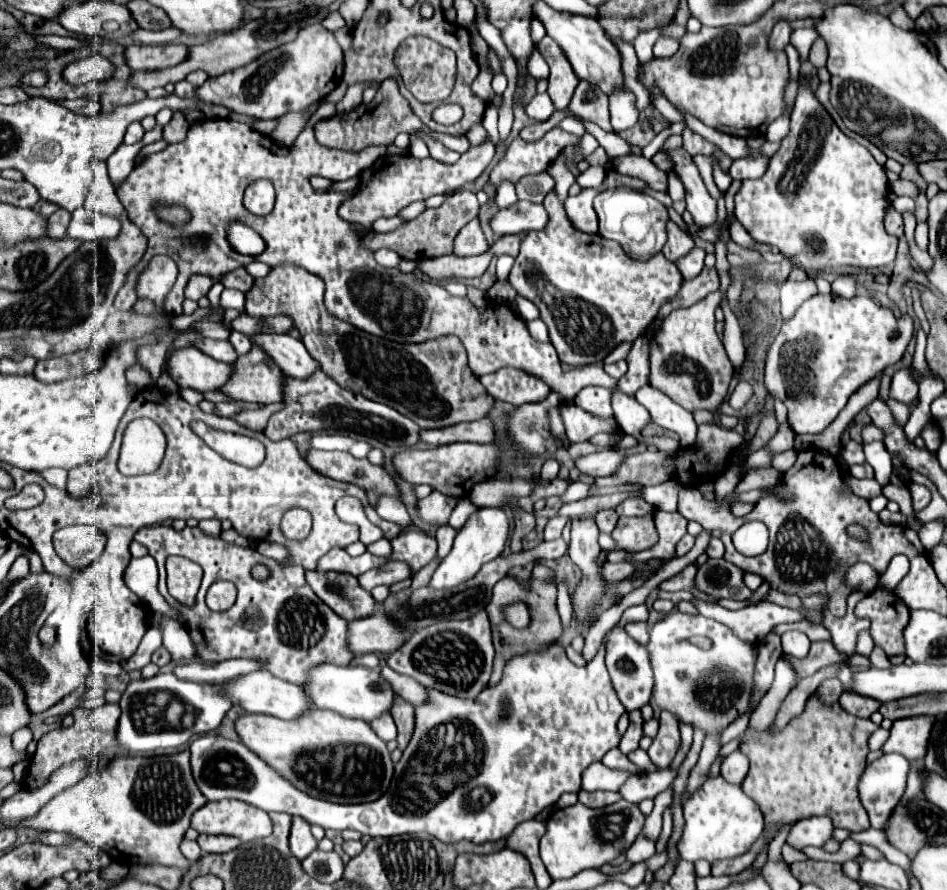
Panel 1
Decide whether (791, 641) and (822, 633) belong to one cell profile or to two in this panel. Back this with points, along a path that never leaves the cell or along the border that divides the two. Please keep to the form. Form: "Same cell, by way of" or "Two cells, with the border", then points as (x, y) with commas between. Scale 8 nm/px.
Two cells, with the border (790, 631), (802, 631), (803, 633), (806, 633), (808, 635), (808, 638), (813, 643)

